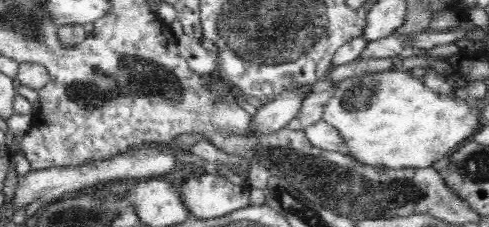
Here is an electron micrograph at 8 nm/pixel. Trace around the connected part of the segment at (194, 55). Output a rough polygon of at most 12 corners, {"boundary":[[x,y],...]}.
{"boundary":[[169,25],[180,56],[189,69],[210,76],[218,67],[218,53],[183,32],[183,25]]}

